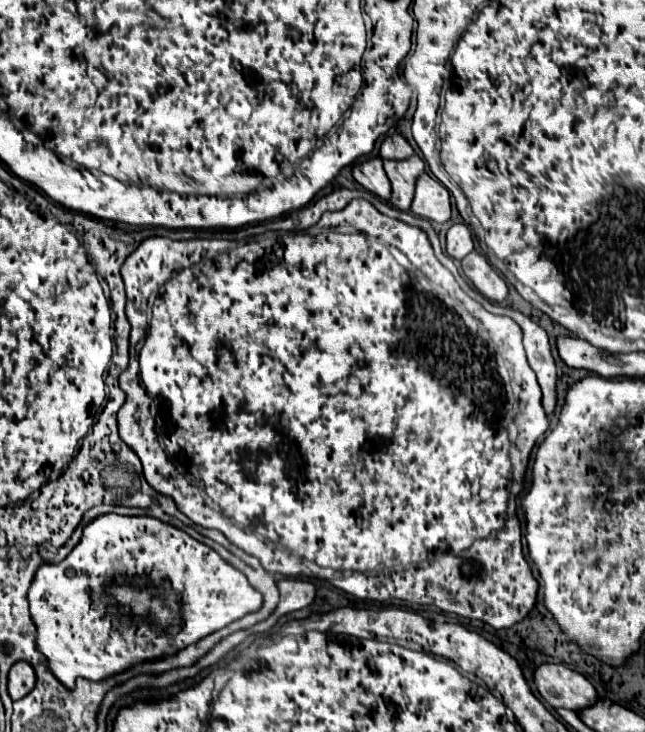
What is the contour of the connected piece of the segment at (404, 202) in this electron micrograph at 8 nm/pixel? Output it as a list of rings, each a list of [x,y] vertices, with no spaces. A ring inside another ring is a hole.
[[[411,156],[407,160],[385,160],[385,172],[391,180],[393,192],[389,198],[389,204],[399,208],[399,210],[409,210],[413,202],[413,192],[415,192],[415,182],[417,178],[425,172],[425,162],[419,156]]]

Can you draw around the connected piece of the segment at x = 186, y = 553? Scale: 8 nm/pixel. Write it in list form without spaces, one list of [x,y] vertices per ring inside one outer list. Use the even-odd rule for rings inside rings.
[[[115,514],[97,516],[89,522],[83,528],[81,542],[65,560],[59,564],[41,564],[29,586],[27,600],[37,630],[37,650],[43,654],[47,670],[67,690],[75,688],[77,678],[101,682],[135,664],[173,656],[263,606],[261,592],[257,592],[237,568],[187,532],[153,516]],[[121,574],[147,576],[149,580],[123,578],[113,586]],[[161,578],[171,582],[173,588],[165,582],[153,584]],[[107,586],[111,586],[109,594],[113,594],[113,602],[105,592]],[[179,600],[181,618],[175,626],[177,616],[169,602],[179,604]],[[115,608],[127,608],[125,614],[131,620],[147,618],[147,624],[145,620],[139,624],[129,622]]]

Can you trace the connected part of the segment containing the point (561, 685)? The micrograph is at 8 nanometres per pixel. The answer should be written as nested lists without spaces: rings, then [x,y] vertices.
[[[539,664],[533,672],[535,686],[551,708],[581,710],[597,700],[591,682],[575,670],[561,664]]]

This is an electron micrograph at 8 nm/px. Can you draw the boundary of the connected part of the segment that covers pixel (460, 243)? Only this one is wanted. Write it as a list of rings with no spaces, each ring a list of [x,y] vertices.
[[[453,224],[449,228],[445,250],[453,260],[463,260],[469,252],[473,252],[473,236],[467,224]]]

